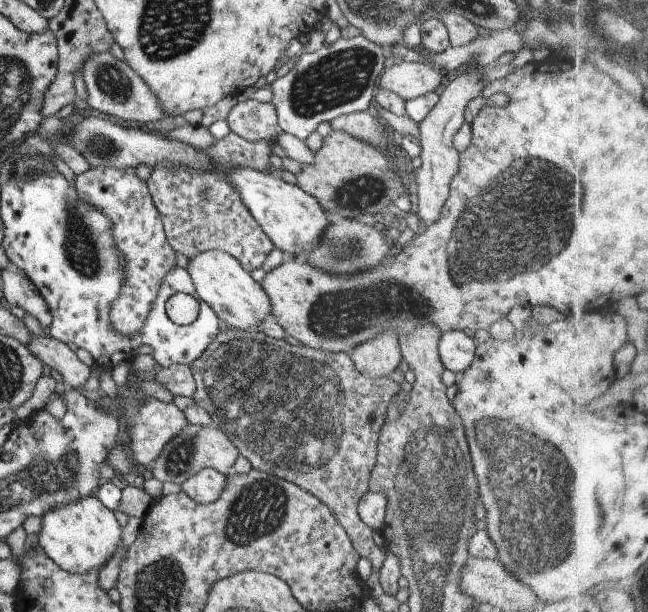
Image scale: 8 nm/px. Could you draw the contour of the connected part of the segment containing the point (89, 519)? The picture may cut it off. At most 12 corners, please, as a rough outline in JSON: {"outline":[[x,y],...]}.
{"outline":[[91,494],[40,516],[57,568],[103,568],[120,546],[113,512]]}

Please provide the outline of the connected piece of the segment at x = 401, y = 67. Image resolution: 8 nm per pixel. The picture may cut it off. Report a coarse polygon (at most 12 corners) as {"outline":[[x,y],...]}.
{"outline":[[397,60],[377,84],[407,101],[434,92],[440,69]]}

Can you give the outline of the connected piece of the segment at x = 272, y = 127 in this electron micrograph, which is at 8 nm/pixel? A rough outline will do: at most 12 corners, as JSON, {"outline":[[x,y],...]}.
{"outline":[[247,99],[225,119],[249,142],[275,142],[279,131],[271,102]]}

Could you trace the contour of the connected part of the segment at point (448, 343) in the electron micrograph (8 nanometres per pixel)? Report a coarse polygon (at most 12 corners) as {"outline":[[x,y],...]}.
{"outline":[[461,331],[440,334],[443,368],[458,376],[471,364],[473,340]]}

